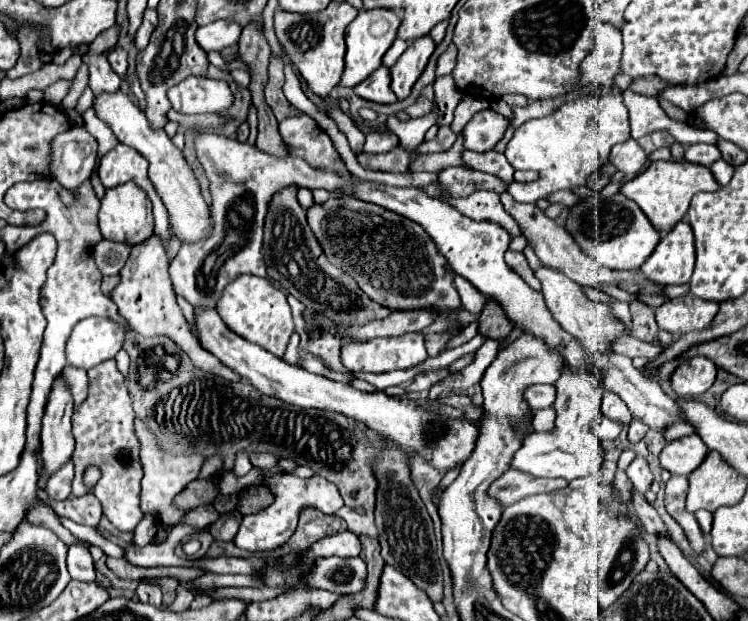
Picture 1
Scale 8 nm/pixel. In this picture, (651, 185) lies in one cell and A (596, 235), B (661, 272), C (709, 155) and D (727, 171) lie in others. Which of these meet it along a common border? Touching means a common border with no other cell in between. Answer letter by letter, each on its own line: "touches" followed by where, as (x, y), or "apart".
A: touches (642, 211)
B: touches (674, 226)
C: touches (695, 163)
D: touches (714, 176)

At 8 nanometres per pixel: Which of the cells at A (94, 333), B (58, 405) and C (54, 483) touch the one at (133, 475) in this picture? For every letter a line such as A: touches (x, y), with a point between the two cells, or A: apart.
A: touches (101, 363)
B: touches (72, 432)
C: touches (73, 477)

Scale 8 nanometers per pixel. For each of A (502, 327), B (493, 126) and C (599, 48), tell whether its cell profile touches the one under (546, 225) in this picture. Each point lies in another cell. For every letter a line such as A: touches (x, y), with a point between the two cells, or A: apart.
A: apart
B: apart
C: touches (516, 200)

